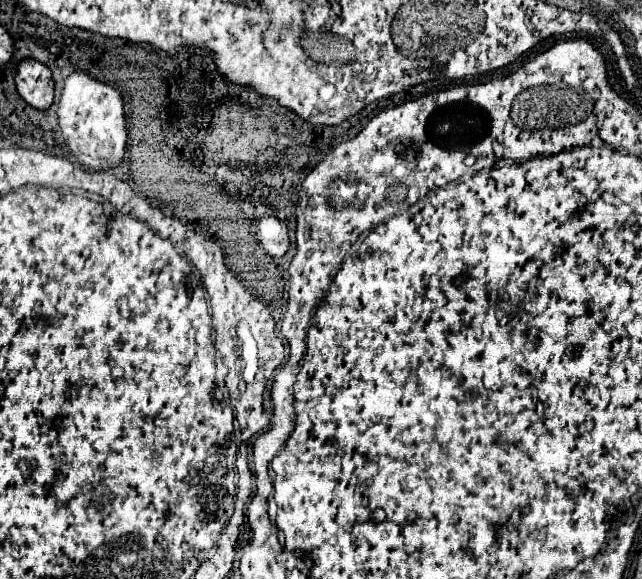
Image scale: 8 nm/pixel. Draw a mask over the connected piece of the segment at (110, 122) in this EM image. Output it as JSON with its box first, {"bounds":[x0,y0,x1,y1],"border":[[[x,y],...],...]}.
{"bounds":[58,70,128,170],"border":[[[82,70],[72,72],[64,82],[58,104],[58,120],[70,152],[82,166],[92,170],[108,170],[122,162],[128,130],[124,120],[124,100],[114,86],[98,82]]]}

